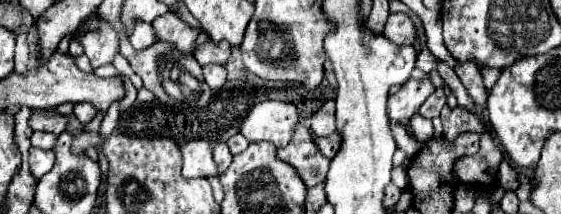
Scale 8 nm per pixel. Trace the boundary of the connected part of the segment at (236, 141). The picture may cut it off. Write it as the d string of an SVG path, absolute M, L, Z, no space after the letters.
M238 133L238 135L232 135L226 141L226 145L228 145L228 149L230 149L232 155L238 155L238 153L242 153L248 147L248 141L246 141L246 137L242 133Z

